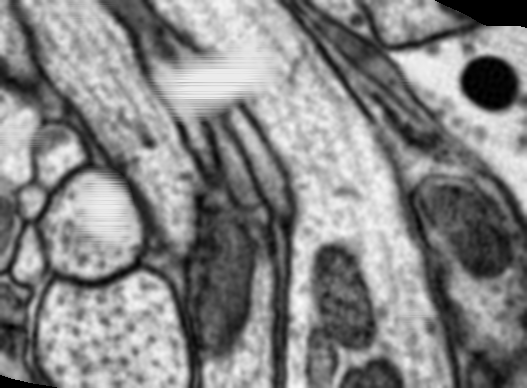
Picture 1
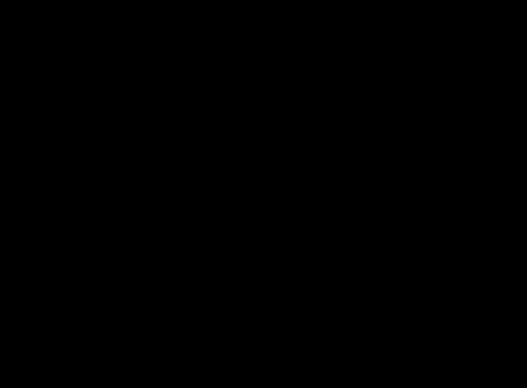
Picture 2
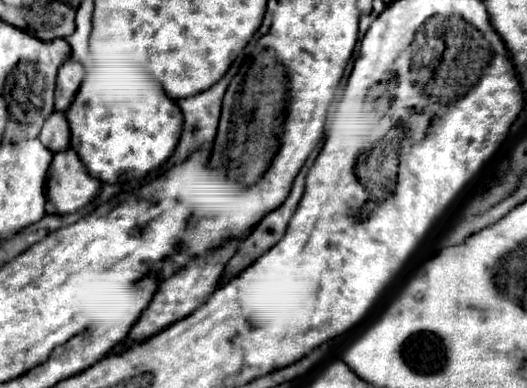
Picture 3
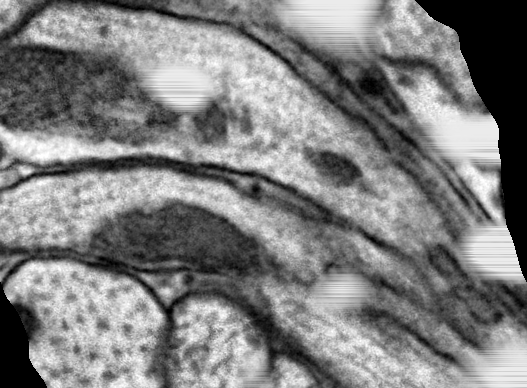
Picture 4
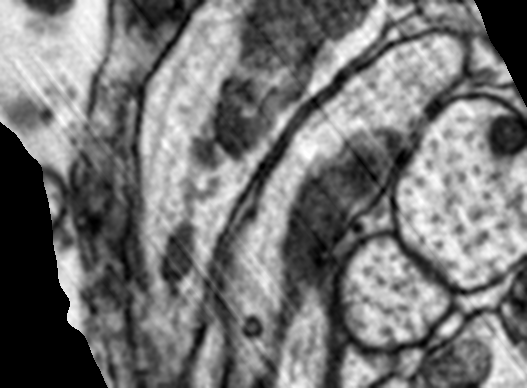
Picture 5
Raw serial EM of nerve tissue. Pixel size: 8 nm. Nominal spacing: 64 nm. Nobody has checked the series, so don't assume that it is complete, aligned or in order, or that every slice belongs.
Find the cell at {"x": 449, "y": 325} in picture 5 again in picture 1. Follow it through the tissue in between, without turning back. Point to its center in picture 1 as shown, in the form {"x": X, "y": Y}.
{"x": 29, "y": 265}

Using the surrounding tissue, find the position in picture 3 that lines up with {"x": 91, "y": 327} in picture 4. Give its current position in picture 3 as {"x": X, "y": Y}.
{"x": 184, "y": 20}

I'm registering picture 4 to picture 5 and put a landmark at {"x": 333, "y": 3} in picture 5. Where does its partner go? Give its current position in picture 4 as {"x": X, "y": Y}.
{"x": 44, "y": 105}

